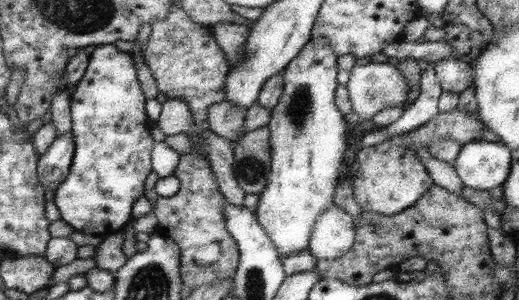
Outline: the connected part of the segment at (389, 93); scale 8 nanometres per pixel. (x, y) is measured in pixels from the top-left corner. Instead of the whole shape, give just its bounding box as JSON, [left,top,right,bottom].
[345,62,406,120]

